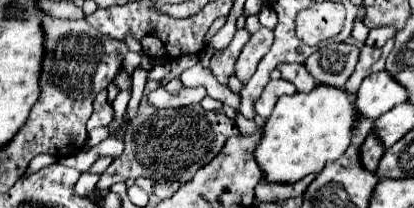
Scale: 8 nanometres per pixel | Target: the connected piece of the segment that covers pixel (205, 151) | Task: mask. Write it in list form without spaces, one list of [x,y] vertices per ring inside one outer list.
[[[143,93],[139,111],[131,119],[125,131],[123,153],[103,171],[97,189],[109,189],[123,181],[135,181],[137,177],[149,177],[155,181],[189,181],[197,169],[209,163],[225,145],[227,137],[239,135],[237,125],[221,111],[205,111],[201,105],[189,105],[181,109],[157,109],[147,101]]]

